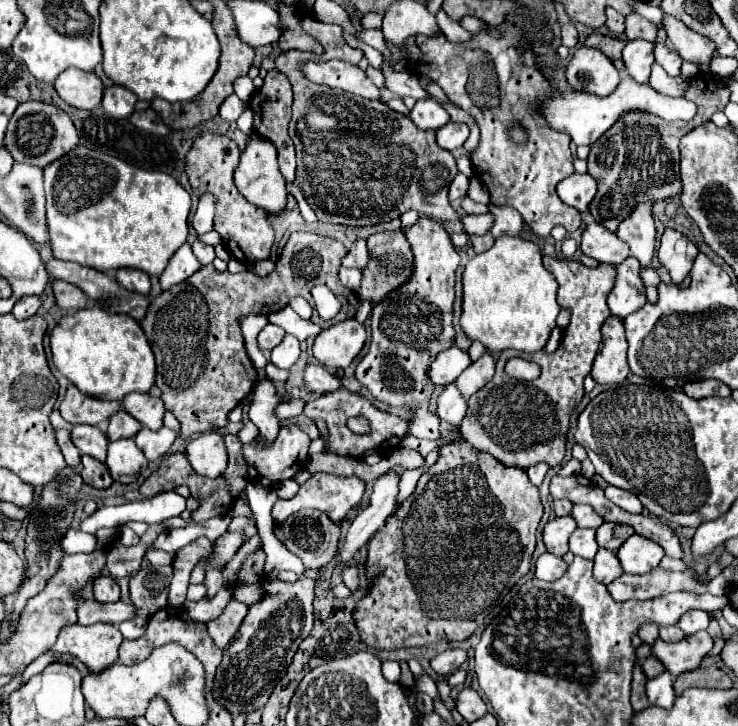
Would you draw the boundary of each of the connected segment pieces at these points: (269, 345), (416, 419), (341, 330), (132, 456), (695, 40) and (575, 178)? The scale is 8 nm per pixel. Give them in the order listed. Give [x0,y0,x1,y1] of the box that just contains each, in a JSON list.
[[259,323,285,351],[355,217,459,441],[313,319,365,369],[107,439,147,483],[663,15,715,67],[557,173,597,213]]

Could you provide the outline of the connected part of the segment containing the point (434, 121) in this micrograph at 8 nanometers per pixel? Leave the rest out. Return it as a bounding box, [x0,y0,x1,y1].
[411,99,449,129]

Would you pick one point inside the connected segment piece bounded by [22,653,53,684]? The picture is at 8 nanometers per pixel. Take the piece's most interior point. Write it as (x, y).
(41, 662)

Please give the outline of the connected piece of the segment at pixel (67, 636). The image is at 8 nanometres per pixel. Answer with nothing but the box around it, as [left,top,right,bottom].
[53,623,123,671]

